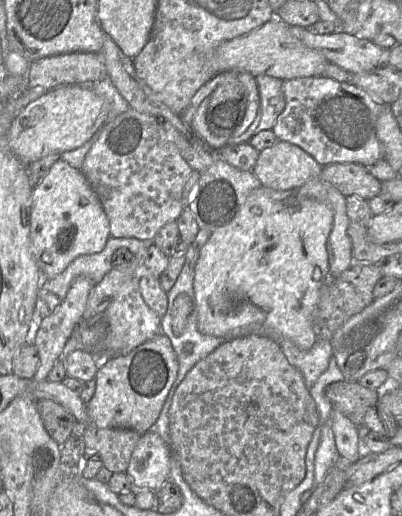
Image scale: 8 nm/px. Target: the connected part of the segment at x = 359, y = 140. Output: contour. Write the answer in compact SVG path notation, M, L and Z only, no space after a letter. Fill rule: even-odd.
M324 76L293 78L283 81L285 107L272 131L279 141L297 145L310 154L322 167L332 163L358 163L363 166L384 158L376 135L376 122L383 104L351 82L339 82Z

